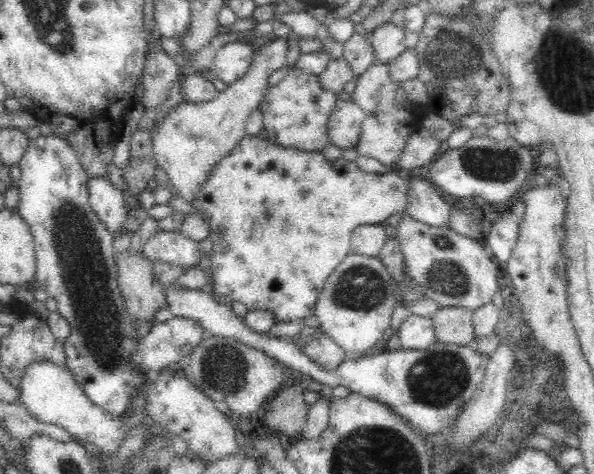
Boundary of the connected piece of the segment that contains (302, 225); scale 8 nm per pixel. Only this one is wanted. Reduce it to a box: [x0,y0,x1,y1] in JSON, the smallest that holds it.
[191,135,408,322]

